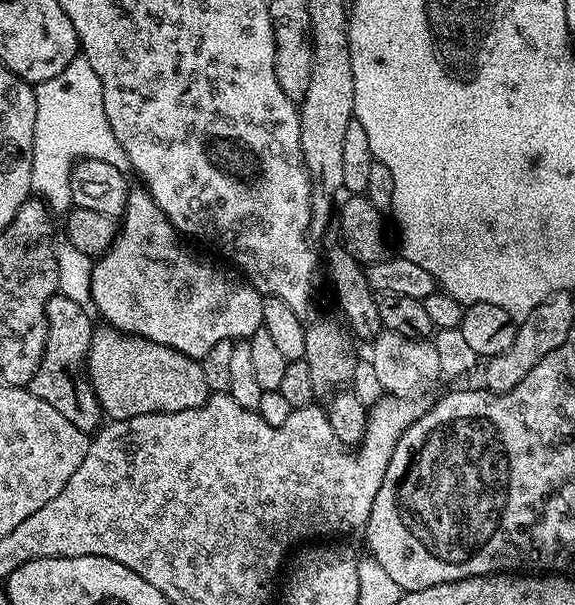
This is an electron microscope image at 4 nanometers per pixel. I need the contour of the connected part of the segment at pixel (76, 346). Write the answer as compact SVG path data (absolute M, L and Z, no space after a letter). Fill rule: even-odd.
M57 293L54 297L46 302L46 326L50 329L50 335L46 338L46 348L42 354L42 359L38 365L38 370L32 376L28 389L33 394L40 396L40 400L45 400L48 404L52 404L52 408L56 408L56 412L62 413L67 420L72 420L72 424L76 424L76 428L87 432L94 432L103 425L104 415L102 406L98 403L98 397L94 394L89 381L77 378L74 373L78 370L78 361L85 356L86 353L91 353L92 350L92 332L90 334L90 318L89 313L73 303L68 296Z

